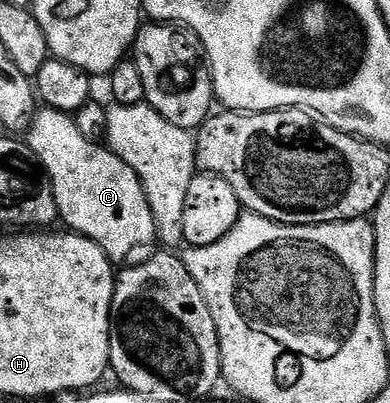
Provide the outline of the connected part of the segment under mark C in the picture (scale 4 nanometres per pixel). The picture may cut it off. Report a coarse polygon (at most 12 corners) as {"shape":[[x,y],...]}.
{"shape":[[71,115],[28,145],[59,219],[125,263],[157,236],[136,172]]}

